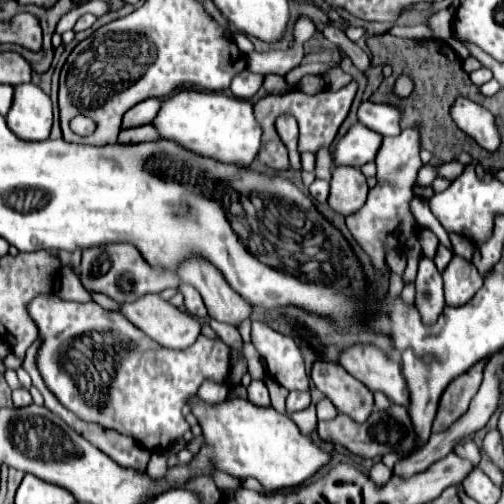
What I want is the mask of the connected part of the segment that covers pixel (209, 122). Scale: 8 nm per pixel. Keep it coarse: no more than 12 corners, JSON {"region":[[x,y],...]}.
{"region":[[181,90],[153,120],[161,138],[251,164],[263,130],[241,98]]}

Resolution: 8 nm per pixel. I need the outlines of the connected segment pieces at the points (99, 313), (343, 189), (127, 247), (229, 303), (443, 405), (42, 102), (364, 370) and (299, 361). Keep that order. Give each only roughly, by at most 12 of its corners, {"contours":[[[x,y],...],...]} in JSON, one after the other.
{"contours":[[[97,302],[27,308],[45,386],[79,420],[149,452],[231,354],[155,344]],[[333,168],[327,202],[345,216],[365,204],[361,168]],[[131,244],[89,248],[83,288],[119,304],[175,288]],[[191,258],[181,282],[199,290],[211,318],[235,328],[247,304],[213,264]],[[485,362],[455,378],[441,396],[431,432],[445,432],[479,390]],[[35,84],[15,86],[7,126],[47,140],[53,112]],[[351,346],[341,366],[371,392],[409,406],[399,362]],[[253,320],[253,346],[287,390],[307,390],[293,338]]]}

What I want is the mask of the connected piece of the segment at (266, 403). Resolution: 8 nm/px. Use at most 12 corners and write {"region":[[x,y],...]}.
{"region":[[253,380],[247,388],[249,402],[269,408],[271,398],[263,382]]}

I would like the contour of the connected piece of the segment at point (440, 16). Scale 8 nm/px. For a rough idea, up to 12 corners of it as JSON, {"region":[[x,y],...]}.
{"region":[[439,10],[427,20],[427,26],[439,40],[451,36],[453,16]]}

